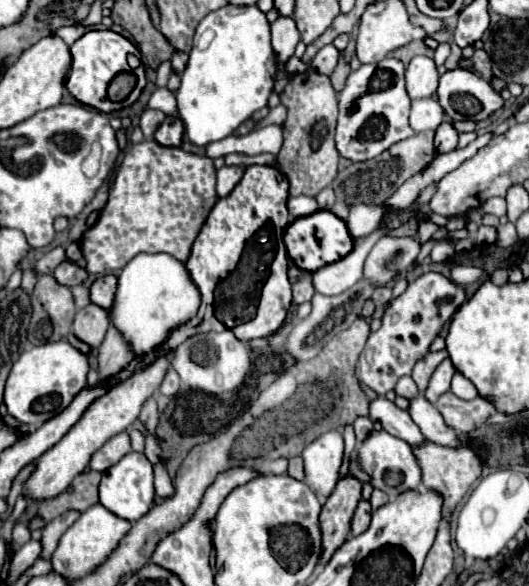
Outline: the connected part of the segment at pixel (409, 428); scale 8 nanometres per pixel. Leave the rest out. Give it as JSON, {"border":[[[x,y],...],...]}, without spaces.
{"border":[[[377,395],[369,401],[369,419],[379,421],[387,433],[407,441],[409,445],[419,443],[419,439],[425,439],[419,427],[415,427],[415,423],[407,415],[407,411],[399,409],[393,401],[383,395]]]}

